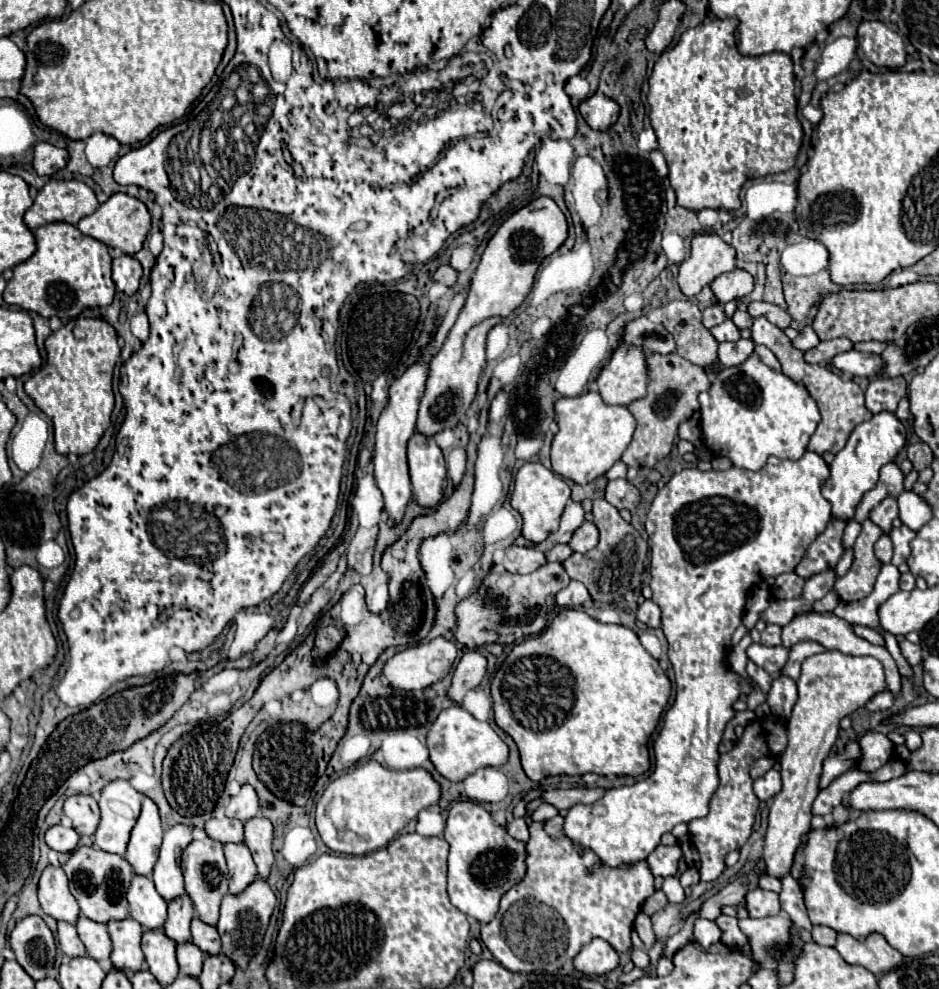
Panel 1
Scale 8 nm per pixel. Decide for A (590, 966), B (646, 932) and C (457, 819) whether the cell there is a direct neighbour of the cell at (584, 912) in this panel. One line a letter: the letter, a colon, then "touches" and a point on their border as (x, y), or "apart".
A: touches (592, 940)
B: touches (634, 918)
C: touches (512, 886)

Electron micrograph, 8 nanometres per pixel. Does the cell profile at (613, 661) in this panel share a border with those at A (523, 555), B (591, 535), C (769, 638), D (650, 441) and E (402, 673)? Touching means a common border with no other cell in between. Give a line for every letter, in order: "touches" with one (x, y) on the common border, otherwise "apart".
A: apart
B: apart
C: apart
D: apart
E: apart

